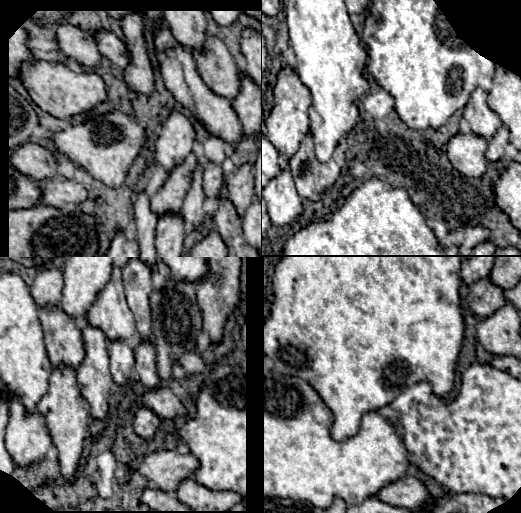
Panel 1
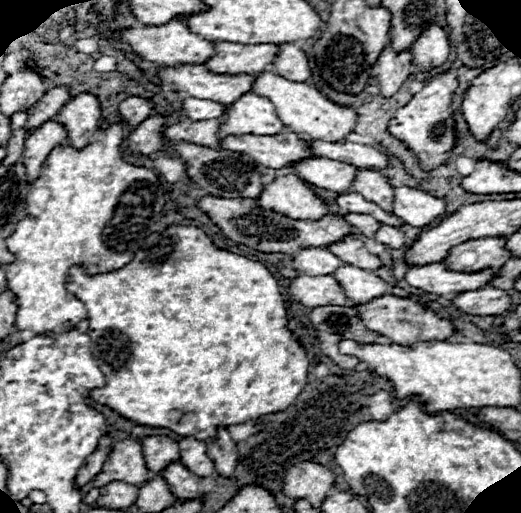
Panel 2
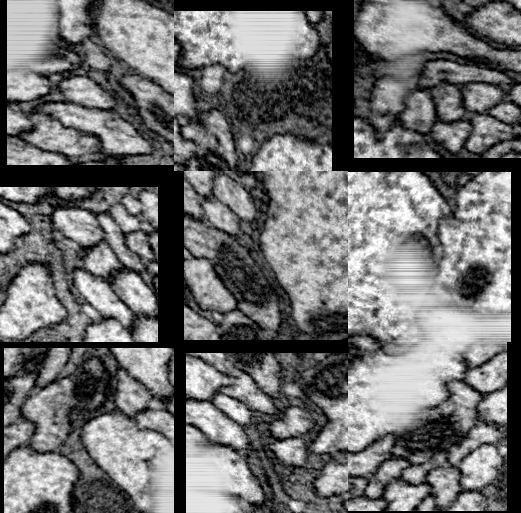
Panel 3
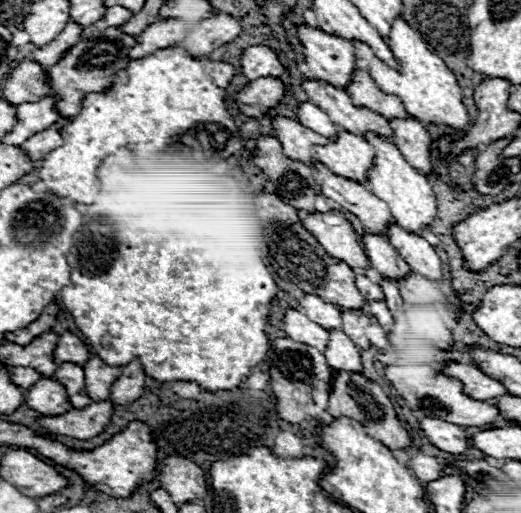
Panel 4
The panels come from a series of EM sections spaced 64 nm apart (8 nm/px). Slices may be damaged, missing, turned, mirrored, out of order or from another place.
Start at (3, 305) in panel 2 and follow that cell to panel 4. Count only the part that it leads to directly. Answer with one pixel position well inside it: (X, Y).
(39, 146)

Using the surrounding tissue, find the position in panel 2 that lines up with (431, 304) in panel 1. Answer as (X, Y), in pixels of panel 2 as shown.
(170, 404)

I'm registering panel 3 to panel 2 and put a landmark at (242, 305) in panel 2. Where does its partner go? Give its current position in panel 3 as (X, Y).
(304, 241)

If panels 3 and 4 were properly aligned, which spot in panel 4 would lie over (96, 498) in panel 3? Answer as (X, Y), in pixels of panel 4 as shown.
(442, 27)

